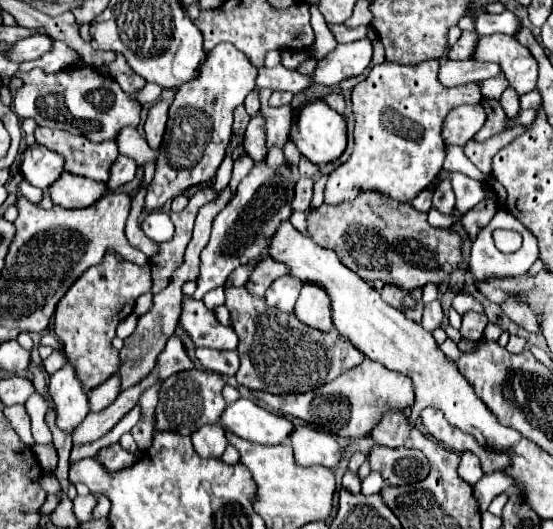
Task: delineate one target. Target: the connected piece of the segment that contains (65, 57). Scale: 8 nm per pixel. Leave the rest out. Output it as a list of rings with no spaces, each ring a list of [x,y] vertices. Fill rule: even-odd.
[[[54,41],[52,52],[44,54],[40,59],[20,64],[19,71],[25,73],[39,67],[44,68],[46,74],[52,74],[52,72],[60,72],[60,70],[69,67],[70,64],[74,64],[74,58],[78,58],[74,50],[66,46],[64,42]]]

